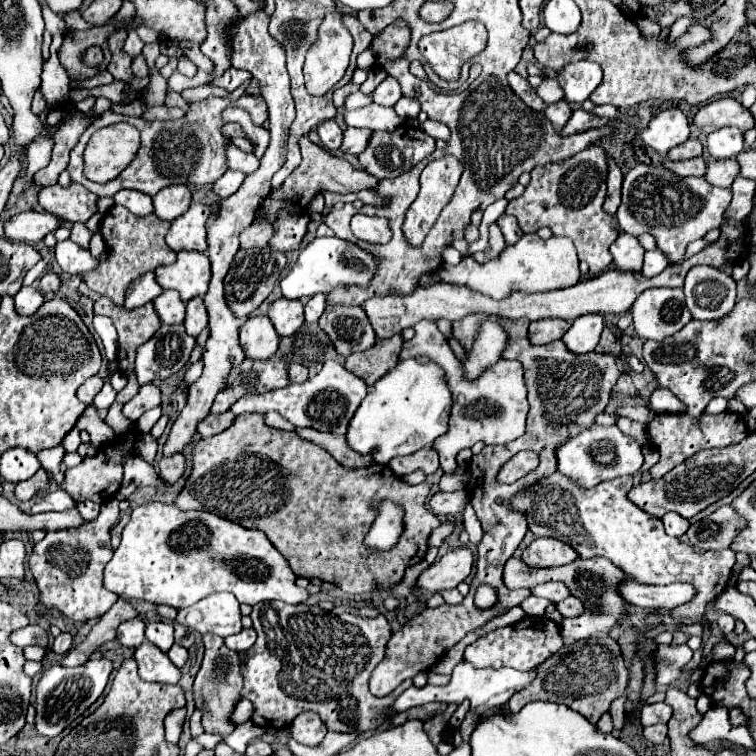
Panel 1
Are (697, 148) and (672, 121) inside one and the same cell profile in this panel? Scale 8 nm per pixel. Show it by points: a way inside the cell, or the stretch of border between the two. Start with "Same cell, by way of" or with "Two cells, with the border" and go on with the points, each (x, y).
Two cells, with the border (666, 157), (667, 153), (671, 149), (681, 146), (681, 143), (685, 143), (685, 141), (687, 141), (687, 139), (689, 139), (689, 137), (694, 134)

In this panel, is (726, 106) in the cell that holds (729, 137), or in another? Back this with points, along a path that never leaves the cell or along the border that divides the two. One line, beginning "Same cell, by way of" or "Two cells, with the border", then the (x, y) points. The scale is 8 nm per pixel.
Two cells, with the border (704, 137), (709, 135), (709, 133), (713, 133), (713, 131), (718, 131), (719, 129), (728, 126), (737, 127), (739, 131), (742, 131), (744, 133)

